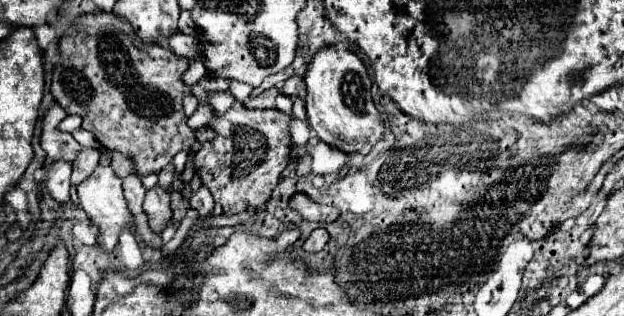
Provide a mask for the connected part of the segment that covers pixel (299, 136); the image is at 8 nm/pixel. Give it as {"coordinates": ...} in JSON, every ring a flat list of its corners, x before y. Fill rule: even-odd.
{"coordinates":[[292,117,290,119,290,135,292,135,294,145,306,145,308,137,310,137,310,127,306,125,306,121]]}

